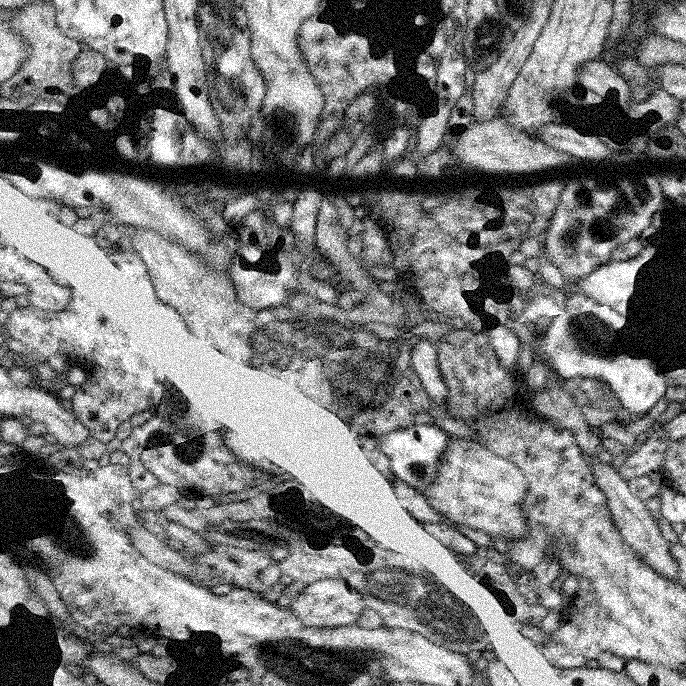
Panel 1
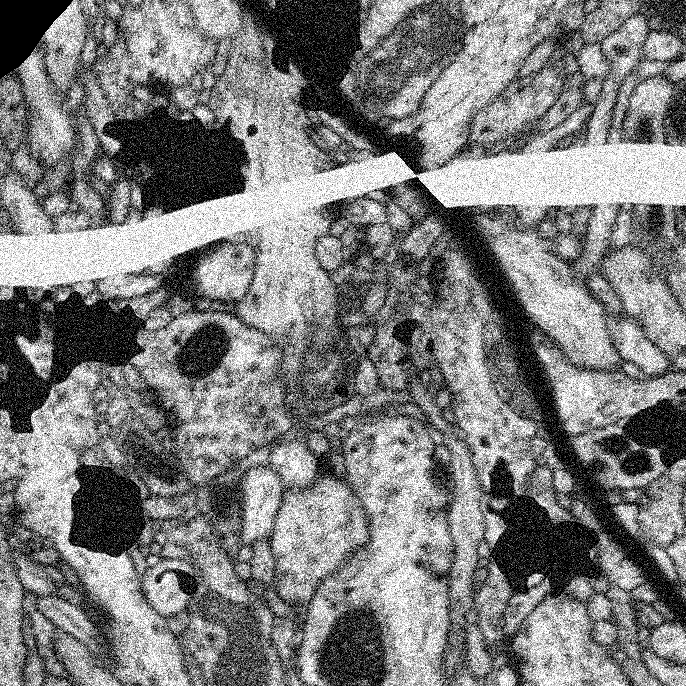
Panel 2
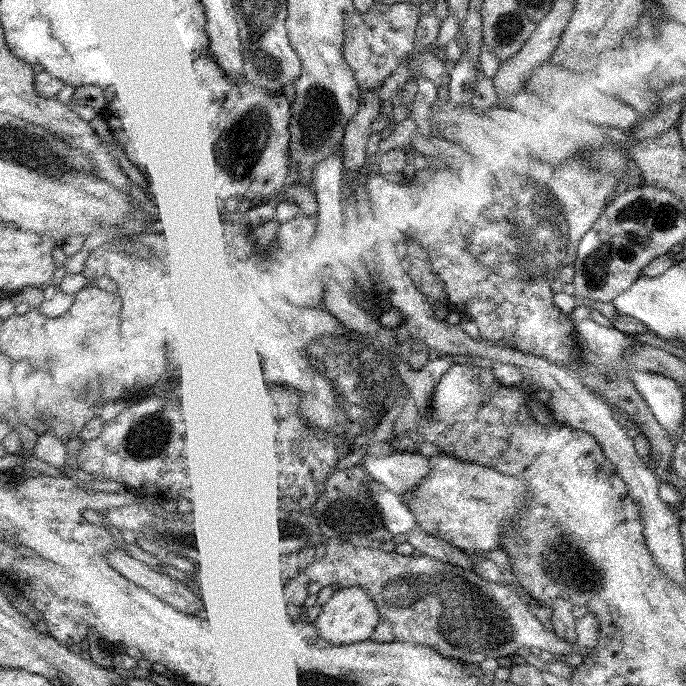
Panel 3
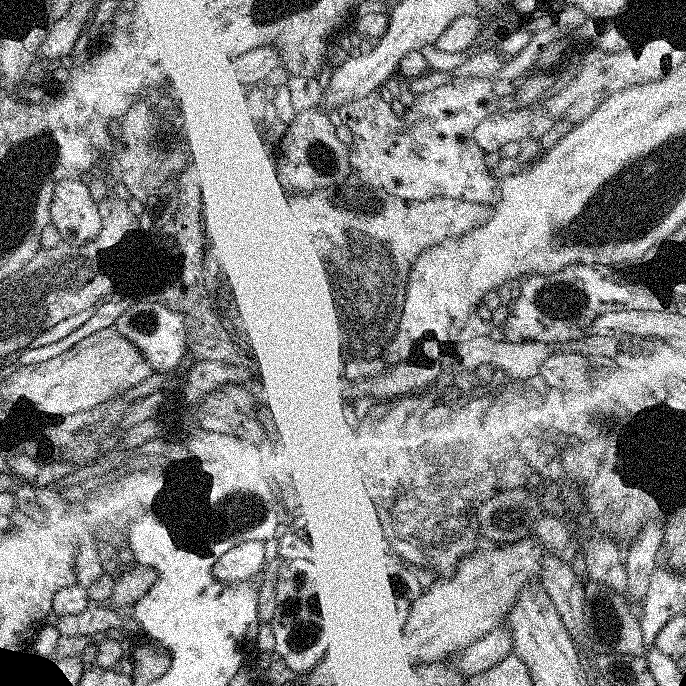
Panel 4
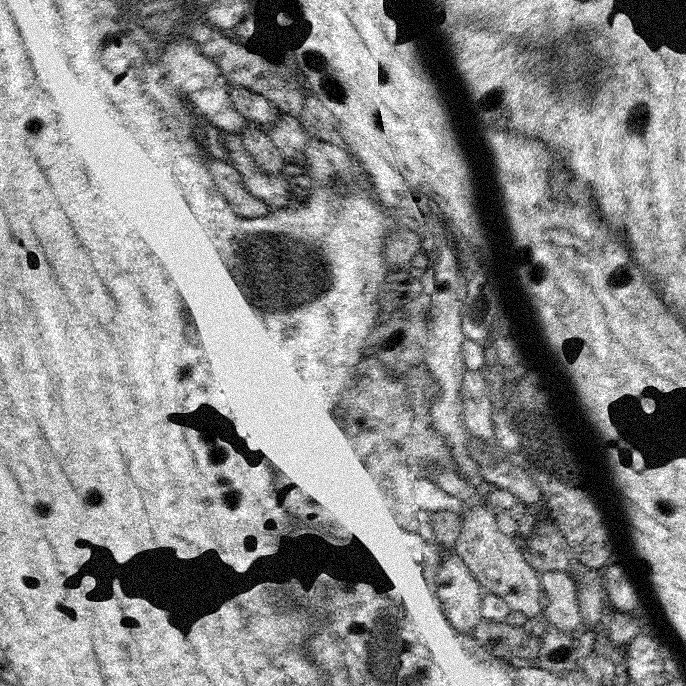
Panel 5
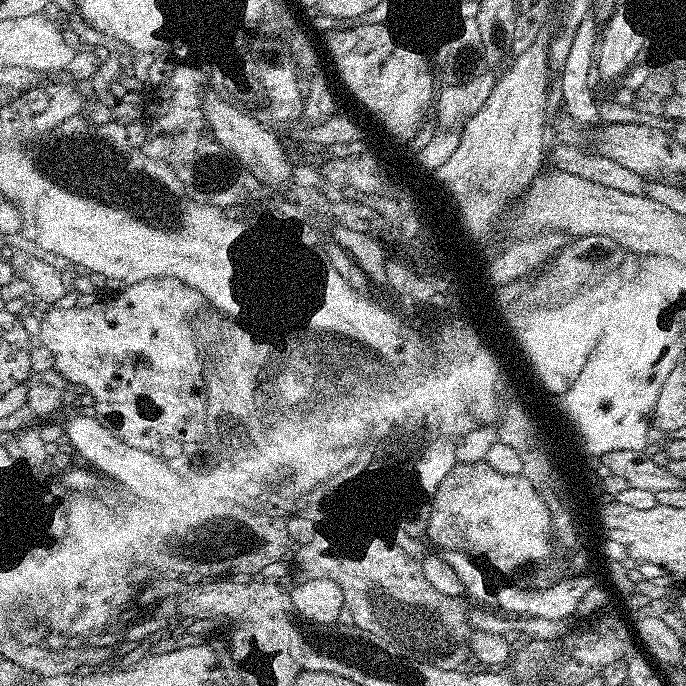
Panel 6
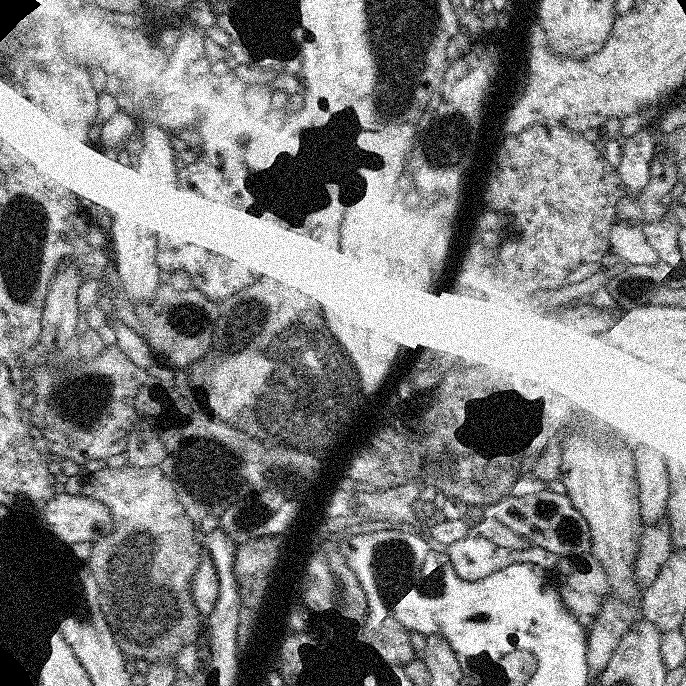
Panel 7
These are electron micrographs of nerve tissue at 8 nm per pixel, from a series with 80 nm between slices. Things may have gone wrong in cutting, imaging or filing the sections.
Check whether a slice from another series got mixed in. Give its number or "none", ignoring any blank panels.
5

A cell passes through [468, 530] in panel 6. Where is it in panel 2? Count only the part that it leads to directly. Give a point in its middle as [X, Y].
[316, 527]

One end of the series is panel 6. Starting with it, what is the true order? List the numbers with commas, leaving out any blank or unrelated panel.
6, 7, 4, 1, 3, 2

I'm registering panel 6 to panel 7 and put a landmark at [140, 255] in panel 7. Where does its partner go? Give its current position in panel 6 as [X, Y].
[124, 456]

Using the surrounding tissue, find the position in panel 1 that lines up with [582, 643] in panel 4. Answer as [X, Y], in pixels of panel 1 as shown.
[513, 59]

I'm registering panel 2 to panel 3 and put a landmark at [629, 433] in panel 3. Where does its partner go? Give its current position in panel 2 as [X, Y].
[482, 559]

